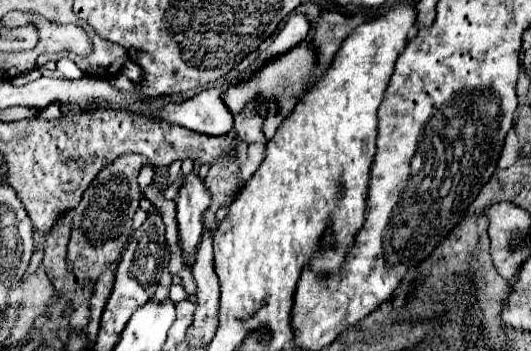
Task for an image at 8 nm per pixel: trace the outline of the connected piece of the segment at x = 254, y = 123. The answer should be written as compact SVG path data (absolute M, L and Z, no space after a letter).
M248 104L236 118L234 118L234 130L236 136L246 144L266 144L262 122L266 120L266 108Z

